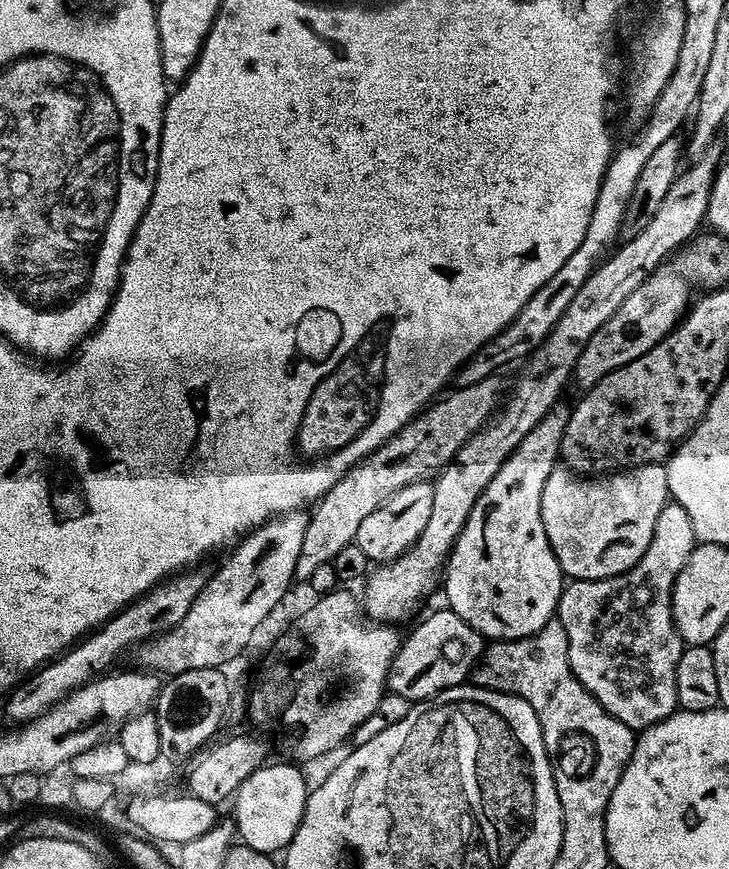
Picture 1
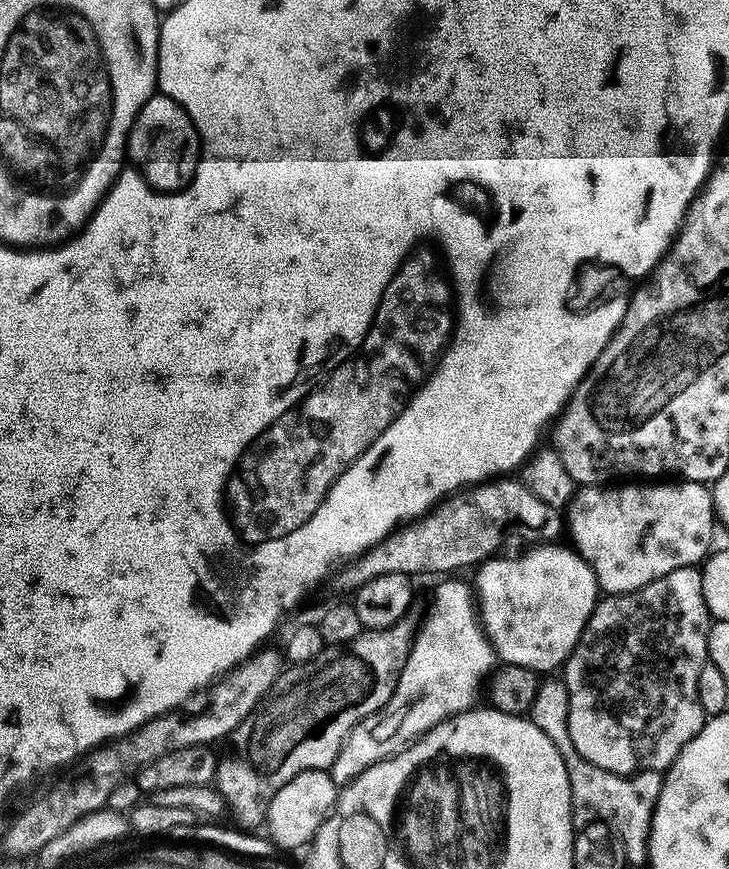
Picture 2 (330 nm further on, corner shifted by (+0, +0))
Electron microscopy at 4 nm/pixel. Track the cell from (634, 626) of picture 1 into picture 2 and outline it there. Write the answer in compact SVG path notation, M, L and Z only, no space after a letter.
M696 566L679 568L662 578L651 580L637 592L618 592L597 599L596 609L590 614L574 650L562 665L562 679L570 698L570 714L568 715L570 742L574 742L574 750L578 750L578 754L582 754L586 762L618 776L635 776L637 772L663 773L675 762L682 746L686 746L686 742L690 742L690 738L694 738L702 730L706 719L702 706L698 702L698 674L702 671L702 666L708 663L709 623L706 598L702 598L700 568Z

